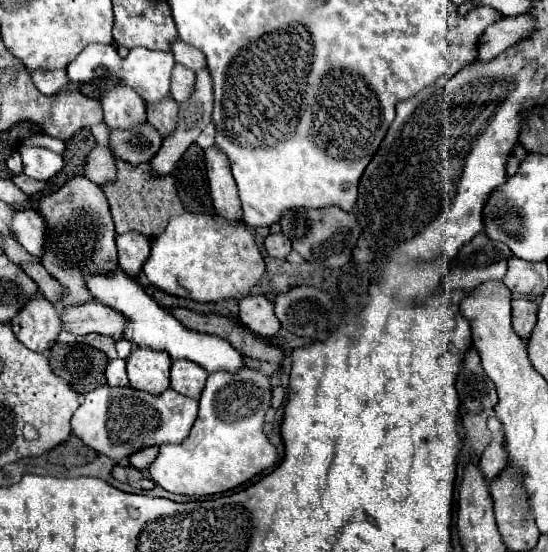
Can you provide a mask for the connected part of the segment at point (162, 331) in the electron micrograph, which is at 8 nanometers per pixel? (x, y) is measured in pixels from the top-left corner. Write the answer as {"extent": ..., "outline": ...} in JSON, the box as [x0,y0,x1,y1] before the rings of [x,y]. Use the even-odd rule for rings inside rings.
{"extent":[85,270,243,374],"outline":[[[115,270],[107,274],[87,274],[85,284],[97,302],[107,304],[109,308],[123,314],[125,318],[123,338],[129,340],[131,344],[141,348],[151,348],[151,350],[163,350],[171,356],[171,360],[191,360],[203,366],[209,374],[219,370],[239,372],[239,368],[243,368],[243,354],[231,348],[227,340],[219,336],[205,336],[201,332],[191,332],[189,328],[183,328],[183,324],[179,324],[179,320],[175,320],[175,316],[171,316],[167,308],[157,304],[157,300],[151,300],[145,288],[129,274],[123,274],[123,270]]]}

